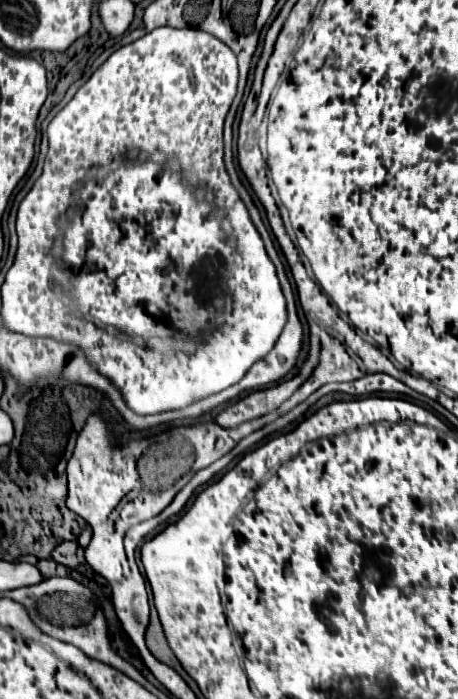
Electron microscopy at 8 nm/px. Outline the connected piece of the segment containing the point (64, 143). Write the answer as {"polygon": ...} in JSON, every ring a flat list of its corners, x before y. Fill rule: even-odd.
{"polygon":[[159,27,159,29,155,29,155,31,151,31,151,33,147,33,147,35,145,35,145,37,141,37,141,39,137,39,137,41,133,41,133,43,129,43,129,45,125,45,125,47,121,47,121,49,117,49,117,51,115,51,115,53,113,53,113,55,111,55,111,57,109,57,109,59,107,59,107,61,105,61,105,63,103,63,103,65,101,65,101,67,99,67,99,69,97,69,97,71,95,71,95,73,93,73,93,75,91,75,91,79,89,79,89,81,87,81,87,83,85,83,85,85,83,85,83,87,81,87,81,89,79,89,79,91,77,91,77,93,75,93,75,97,73,97,73,99,71,99,71,101,69,101,69,103,67,103,67,105,65,105,65,107,63,107,63,109,61,109,61,111,59,111,59,113,57,113,57,115,55,115,55,117,53,117,53,121,51,121,51,123,49,123,49,129,47,129,47,135,49,135,49,150,48,150,48,154,47,154,47,156,46,156,46,159,45,159,45,164,44,164,44,167,43,167,43,172,42,172,42,174,41,174,41,176,40,176,40,177,39,177,39,179,37,179,37,181,35,181,35,185,33,185,33,189,31,189,31,191,29,191,29,193,27,193,27,197,25,197,25,199,23,199,23,201,21,201,21,205,19,205,19,213,17,213,17,235,19,235,19,249,17,249,17,255,15,255,15,263,13,263,13,267,11,267,11,269,9,269,9,273,7,273,7,274,6,274,6,277,5,277,5,281,4,281,4,283,3,283,3,285,2,285,2,288,1,288,1,293,3,293,3,309,1,309,1,313,3,313,3,317,5,317,5,327,7,327,7,329,13,329,13,331,17,331,17,333,23,333,23,335,31,335,31,337,55,337,55,339,57,339,57,341,65,341,65,343,73,343,73,345,79,345,79,347,81,347,81,349,85,349,85,353,87,353,87,357,89,357,89,361,91,361,91,363,93,363,93,365,95,365,95,367,97,367,97,369,99,369,99,373,103,373,103,375,105,375,105,377,109,377,109,379,111,379,111,381,113,381,113,383,115,383,115,385,117,385,117,387,119,387,119,391,121,391,121,393,123,393,123,397,125,397,125,401,127,401,127,405,129,405,129,407,131,407,131,409,133,409,133,411,135,411,135,413,163,413,163,411,171,411,171,409,179,409,179,407,185,407,185,405,189,405,189,403,191,403,191,401,195,401,195,399,201,399,201,397,207,397,207,395,209,395,209,393,215,393,215,391,223,391,223,389,227,389,227,387,229,387,229,385,233,385,233,383,237,383,237,381,239,381,239,379,241,379,241,377,243,377,243,375,245,375,245,373,247,373,247,369,249,369,249,367,251,367,251,365,253,365,253,363,255,363,255,361,257,361,257,359,261,359,261,357,265,357,265,355,267,355,267,353,269,353,269,349,273,349,273,345,275,345,275,341,277,341,277,337,279,337,279,335,281,335,281,329,283,329,283,325,271,325,271,321,275,321,275,319,271,319,271,315,283,315,283,313,285,313,285,321,287,321,287,311,285,311,285,297,283,297,283,293,281,293,281,287,279,287,279,279,277,279,277,273,275,273,275,267,273,267,273,263,271,263,271,259,269,259,269,257,267,257,267,253,265,253,265,247,263,247,263,241,261,241,261,237,259,237,259,233,257,233,257,229,255,229,255,225,253,225,253,223,251,223,251,219,249,219,249,213,247,213,247,209,245,209,245,205,243,205,243,201,241,201,241,199,239,199,239,195,237,195,237,191,235,191,235,189,233,189,233,185,231,185,231,181,229,181,229,175,227,175,227,171,226,171,226,168,225,168,225,164,224,164,224,159,223,159,223,157,224,157,224,143,223,143,223,130,224,130,224,128,223,128,223,127,224,127,224,122,225,122,225,118,226,118,226,115,227,115,227,111,229,111,229,107,231,107,231,101,233,101,233,97,235,97,235,91,237,91,237,57,235,57,235,53,233,53,233,51,231,51,231,49,229,49,229,47,227,47,227,45,225,45,225,43,221,43,221,41,219,41,219,39,217,39,217,37,213,37,213,35,211,35,211,33,205,33,205,31,199,31,199,29,191,29,191,27,185,27,185,29,175,29,175,27],[57,237,58,237,58,239,60,239,60,238,61,238,61,237,62,237,62,239,63,239,63,241,62,241,62,242,63,242,63,243,62,243,62,250,56,250,56,251,54,251,54,252,57,252,57,254,58,254,58,255,57,255,57,256,58,256,58,257,57,257,57,266,56,266,56,265,55,265,55,262,56,262,56,257,54,257,54,259,53,259,53,253,51,253,51,251,53,251,53,245,55,245,55,241,56,241,56,240,55,240,55,239,57,239],[213,263,215,263,215,266,216,266,216,267,217,267,217,268,216,268,216,271,217,271,217,275,219,275,219,277,221,277,221,270,222,270,222,278,221,278,221,281,219,281,219,279,217,279,217,290,223,290,223,293,225,293,225,294,228,294,228,293,231,293,231,297,233,297,233,299,232,299,232,310,233,310,233,311,232,311,232,312,231,312,231,313,229,313,229,314,224,314,224,313,223,313,223,314,218,314,218,313,217,313,217,314,216,314,216,317,215,317,215,322,216,322,216,324,215,324,215,329,213,329,213,331,212,331,212,332,214,332,214,333,213,333,213,334,212,334,212,335,211,335,211,337,207,337,207,339,205,339,205,340,202,340,202,339,201,339,201,338,200,338,200,336,196,336,196,337,193,337,193,338,190,338,190,337,189,337,189,339,173,339,173,337,169,337,169,335,171,335,171,333,173,333,173,331,171,331,171,327,169,327,169,325,171,325,171,321,169,321,169,311,171,311,171,307,205,307,205,303,203,303,203,293,205,293,205,295,207,295,207,289,209,289,209,285,211,285,211,281,203,281,203,279,213,279,213,277,209,277,209,273,207,273,207,271,209,271,209,269,211,269,211,265,213,265]]}

